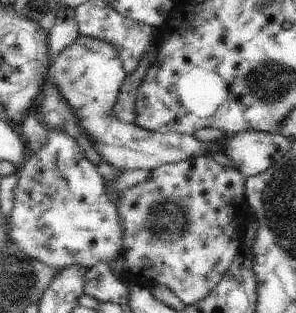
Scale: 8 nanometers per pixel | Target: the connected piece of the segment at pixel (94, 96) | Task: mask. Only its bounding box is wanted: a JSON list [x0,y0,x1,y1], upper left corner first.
[45,35,224,171]

